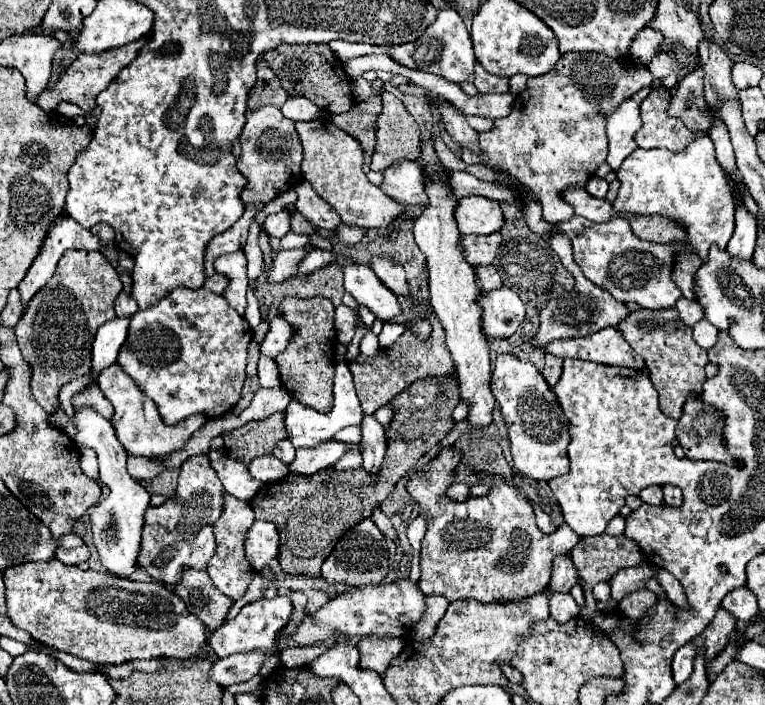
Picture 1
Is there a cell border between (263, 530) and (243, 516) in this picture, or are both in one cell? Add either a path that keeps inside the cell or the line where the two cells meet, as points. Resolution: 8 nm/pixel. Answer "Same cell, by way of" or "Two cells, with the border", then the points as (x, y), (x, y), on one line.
Two cells, with the border (255, 520), (245, 540), (245, 554), (257, 572)

